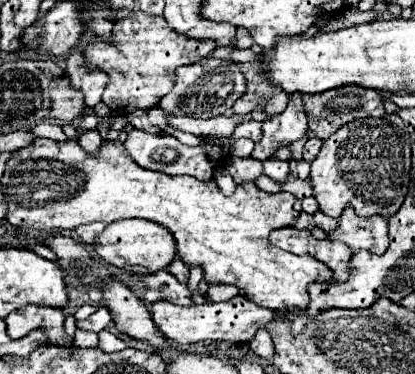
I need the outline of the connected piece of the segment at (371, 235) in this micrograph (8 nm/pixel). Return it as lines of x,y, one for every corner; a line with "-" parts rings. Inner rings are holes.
347,207
343,215
339,217
337,229
327,233
327,239
341,241
349,245
353,251
365,249
365,251
381,255
389,245
387,219
381,215
357,217
355,211

